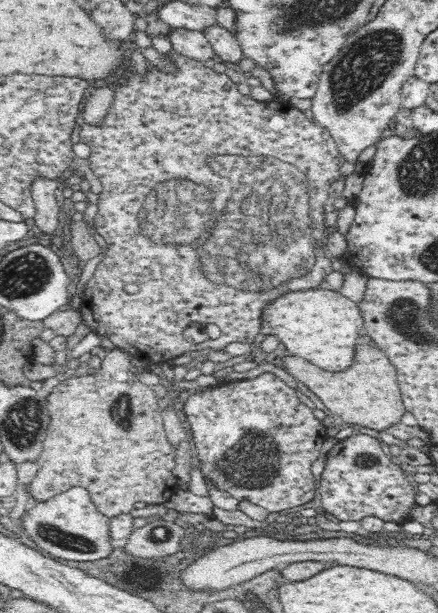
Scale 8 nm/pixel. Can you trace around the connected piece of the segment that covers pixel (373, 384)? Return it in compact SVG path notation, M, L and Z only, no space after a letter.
M367 343L356 346L354 363L342 372L321 369L293 355L278 360L277 364L312 390L335 417L339 416L343 422L354 427L386 430L389 426L400 423L400 418L406 414L407 408L398 386L396 367L384 356L383 351Z

